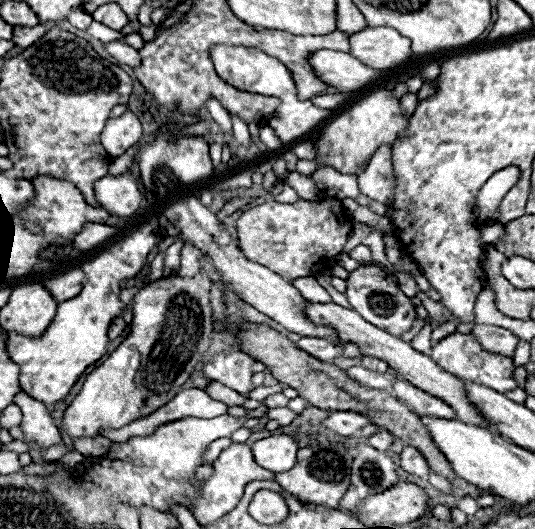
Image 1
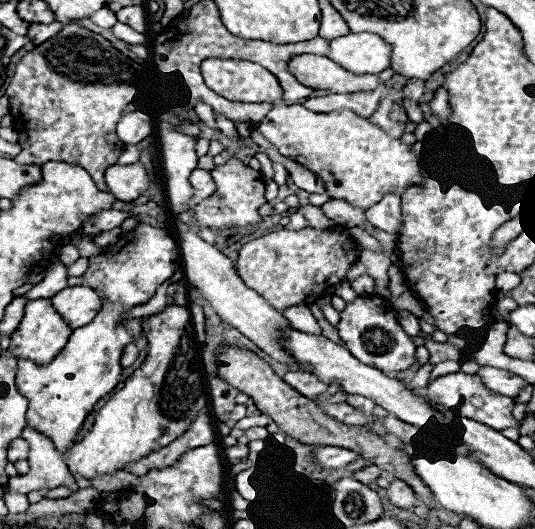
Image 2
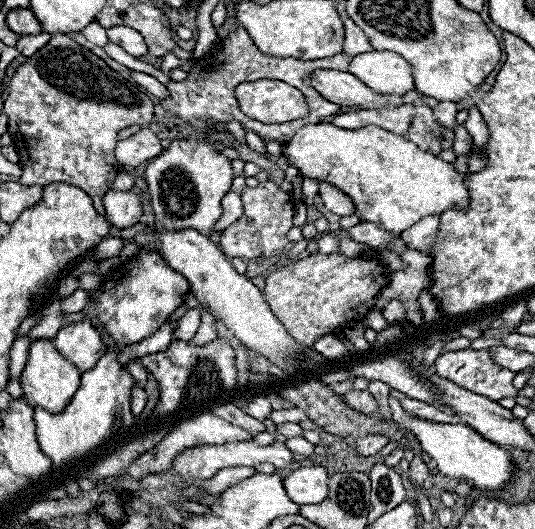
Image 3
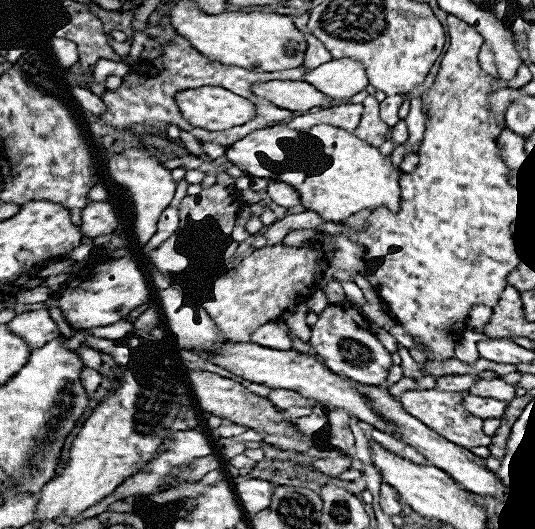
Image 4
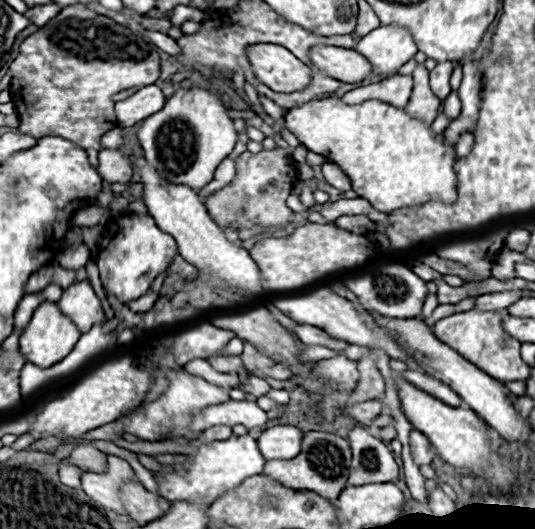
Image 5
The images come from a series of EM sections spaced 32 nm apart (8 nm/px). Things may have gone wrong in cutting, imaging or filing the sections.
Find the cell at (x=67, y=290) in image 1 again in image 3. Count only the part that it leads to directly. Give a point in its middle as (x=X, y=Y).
(x=83, y=345)

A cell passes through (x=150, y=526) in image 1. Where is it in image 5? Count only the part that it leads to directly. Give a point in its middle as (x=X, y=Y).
(x=141, y=504)

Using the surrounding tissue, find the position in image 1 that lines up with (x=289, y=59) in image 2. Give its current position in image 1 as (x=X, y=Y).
(x=304, y=51)

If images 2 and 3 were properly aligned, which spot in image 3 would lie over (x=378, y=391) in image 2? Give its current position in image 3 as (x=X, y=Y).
(x=392, y=373)

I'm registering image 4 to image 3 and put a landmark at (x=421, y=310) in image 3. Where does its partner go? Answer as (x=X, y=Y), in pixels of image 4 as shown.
(x=361, y=293)

